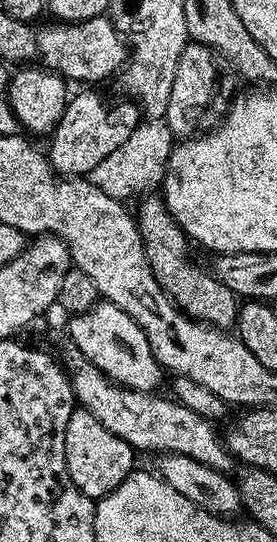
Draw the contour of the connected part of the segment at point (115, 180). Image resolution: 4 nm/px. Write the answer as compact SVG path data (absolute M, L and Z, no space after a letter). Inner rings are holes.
M148 120L138 124L131 137L119 145L110 157L99 161L88 175L89 183L103 190L112 199L128 200L131 195L146 194L158 188L165 179L170 153L175 146L175 136L162 120ZM157 186L157 187L155 187Z

